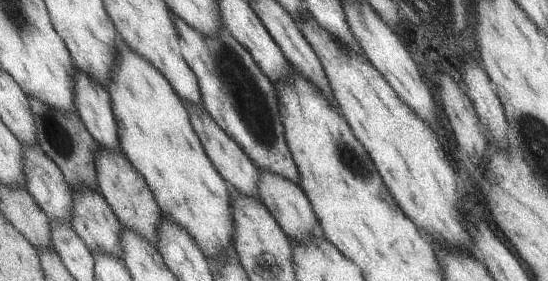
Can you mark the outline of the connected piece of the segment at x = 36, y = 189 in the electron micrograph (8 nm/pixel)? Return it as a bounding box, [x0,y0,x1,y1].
[21,143,73,222]

